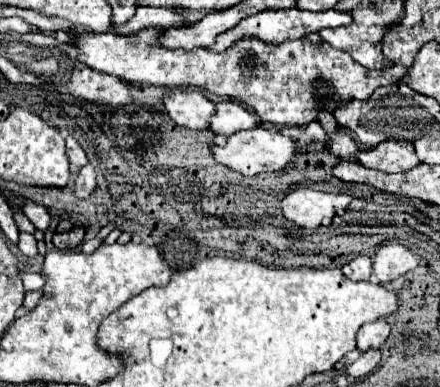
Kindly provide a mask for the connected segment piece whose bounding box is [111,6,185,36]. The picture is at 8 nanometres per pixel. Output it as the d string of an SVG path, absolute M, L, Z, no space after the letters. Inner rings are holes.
M139 6L135 12L135 18L127 20L121 26L111 26L115 34L135 34L141 28L171 28L171 26L183 26L185 18L177 10L167 8L155 8L155 6Z

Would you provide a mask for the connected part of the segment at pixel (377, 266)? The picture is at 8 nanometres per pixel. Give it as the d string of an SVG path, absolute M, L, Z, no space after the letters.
M383 244L377 248L373 258L373 274L379 278L379 282L395 280L417 266L419 258L401 244Z

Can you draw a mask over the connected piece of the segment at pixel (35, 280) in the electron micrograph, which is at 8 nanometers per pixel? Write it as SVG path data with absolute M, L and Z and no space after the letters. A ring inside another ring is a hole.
M23 272L21 274L25 290L39 290L45 284L45 278L41 278L41 274L31 274L31 272Z

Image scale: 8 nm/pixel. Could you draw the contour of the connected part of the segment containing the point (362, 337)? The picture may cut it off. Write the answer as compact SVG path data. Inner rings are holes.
M385 320L369 322L357 332L357 348L361 352L371 350L371 348L381 348L387 336L389 336L389 324Z

